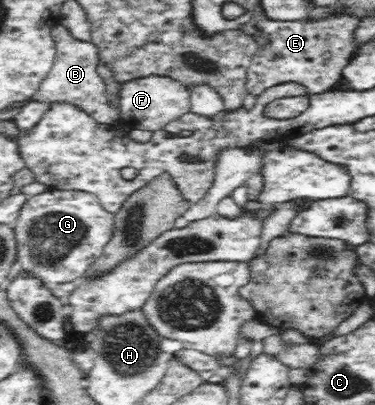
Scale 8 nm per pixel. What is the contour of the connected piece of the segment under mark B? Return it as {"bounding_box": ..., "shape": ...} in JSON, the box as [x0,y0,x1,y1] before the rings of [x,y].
{"bounding_box":[32,25,122,126],"shape":[[[63,25],[52,29],[56,43],[57,57],[47,77],[38,85],[32,100],[45,104],[55,102],[71,103],[85,110],[95,121],[106,126],[122,124],[120,108],[113,107],[107,99],[107,84],[97,73],[98,47],[93,43],[85,43],[75,39]]]}

